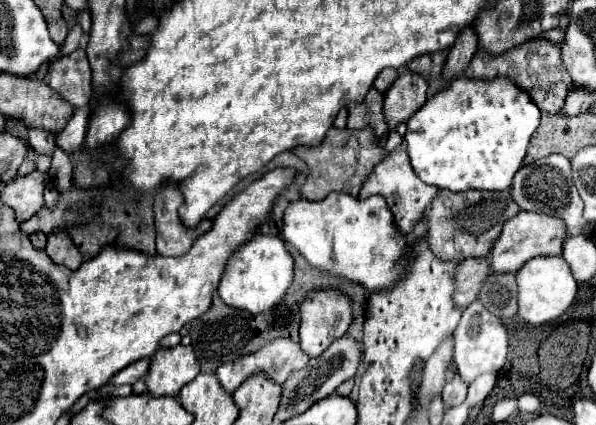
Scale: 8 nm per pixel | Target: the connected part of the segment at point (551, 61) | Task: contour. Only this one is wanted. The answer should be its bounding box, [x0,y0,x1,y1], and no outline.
[465,40,571,114]

